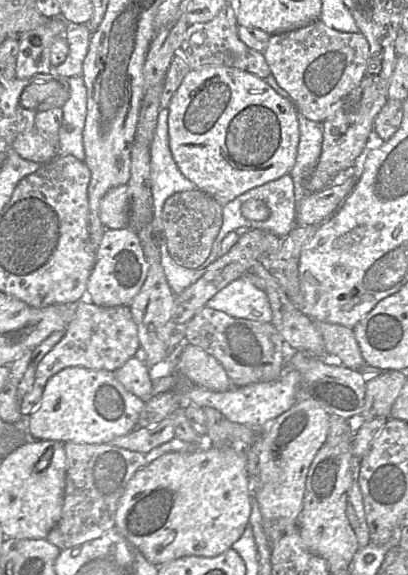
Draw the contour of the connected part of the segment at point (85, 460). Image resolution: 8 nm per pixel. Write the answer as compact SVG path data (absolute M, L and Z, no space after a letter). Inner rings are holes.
M66 442L67 459L64 502L57 524L46 539L60 550L93 540L114 527L115 512L128 481L147 464L147 456L110 443Z

